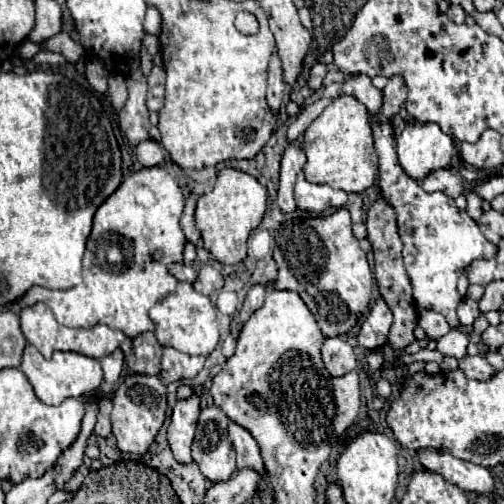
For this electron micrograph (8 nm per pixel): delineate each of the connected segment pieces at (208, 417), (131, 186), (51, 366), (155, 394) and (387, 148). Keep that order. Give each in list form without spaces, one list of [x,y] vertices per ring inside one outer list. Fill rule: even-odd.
[[[206,406],[200,412],[192,458],[210,482],[228,480],[236,470],[234,446],[228,438],[230,418],[218,406]]]
[[[152,166],[152,168],[140,168],[138,172],[134,172],[134,174],[130,174],[128,178],[124,178],[122,180],[122,186],[118,186],[118,190],[114,192],[114,194],[110,194],[110,198],[106,198],[106,202],[102,202],[102,206],[96,210],[96,214],[94,214],[94,226],[92,226],[90,238],[88,238],[88,244],[86,244],[86,254],[84,254],[84,282],[82,284],[78,284],[78,286],[74,286],[74,288],[70,288],[70,290],[50,290],[50,288],[40,288],[40,286],[34,286],[34,288],[30,288],[26,294],[24,294],[24,304],[26,306],[32,306],[32,304],[36,304],[36,302],[46,302],[46,306],[50,306],[50,310],[54,312],[54,316],[56,316],[56,320],[62,324],[62,326],[68,326],[68,328],[90,328],[90,326],[96,326],[96,324],[106,324],[106,326],[110,326],[110,328],[116,328],[116,330],[122,330],[128,338],[136,338],[138,334],[144,334],[144,332],[152,332],[156,326],[154,326],[154,322],[150,320],[150,316],[148,316],[148,310],[154,306],[154,304],[158,304],[158,302],[162,302],[162,298],[166,298],[166,294],[174,294],[174,290],[176,290],[176,286],[178,286],[178,278],[174,278],[174,274],[170,274],[170,264],[176,264],[176,262],[182,262],[182,254],[184,254],[184,246],[186,246],[186,236],[184,236],[184,232],[182,232],[182,228],[180,228],[180,218],[182,218],[182,212],[184,212],[184,204],[186,204],[186,196],[184,196],[184,190],[182,190],[182,186],[168,174],[168,170],[166,168],[162,168],[162,166]],[[112,242],[114,242],[114,248],[118,246],[120,248],[120,252],[122,252],[122,262],[118,262],[118,264],[108,264],[108,260],[106,260],[106,254],[108,254],[108,250],[112,248]]]
[[[32,344],[24,348],[20,370],[26,374],[28,382],[32,384],[38,400],[50,406],[58,406],[64,398],[70,398],[70,396],[80,398],[84,392],[90,392],[102,384],[102,368],[98,360],[76,352],[54,352],[52,358],[46,360]]]
[[[128,374],[116,388],[112,404],[114,404],[114,410],[110,414],[112,434],[116,438],[118,450],[144,454],[148,446],[154,442],[154,436],[166,418],[166,386],[160,382],[158,376]]]
[[[376,124],[374,144],[380,162],[380,190],[382,196],[396,208],[398,212],[398,230],[404,244],[404,266],[412,282],[412,296],[420,308],[440,312],[452,328],[458,326],[456,306],[460,296],[456,292],[456,282],[462,270],[472,260],[488,260],[498,254],[498,246],[486,240],[476,222],[454,206],[454,200],[442,192],[428,194],[422,190],[420,182],[412,180],[400,166],[394,144],[392,144],[392,126]]]

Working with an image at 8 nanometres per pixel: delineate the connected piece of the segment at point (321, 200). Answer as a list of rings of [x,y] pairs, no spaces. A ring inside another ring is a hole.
[[[298,174],[296,186],[294,186],[294,198],[298,208],[306,212],[324,212],[328,208],[340,208],[346,204],[348,194],[344,190],[334,190],[328,184],[312,184],[304,178],[304,174]]]

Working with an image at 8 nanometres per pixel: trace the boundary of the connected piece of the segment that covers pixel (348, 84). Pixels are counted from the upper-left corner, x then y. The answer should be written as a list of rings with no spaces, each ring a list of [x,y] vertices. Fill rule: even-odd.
[[[358,74],[358,76],[348,76],[342,82],[342,92],[348,96],[358,98],[362,104],[366,104],[366,108],[374,114],[380,110],[382,106],[382,92],[378,88],[372,86],[370,78],[366,74]]]

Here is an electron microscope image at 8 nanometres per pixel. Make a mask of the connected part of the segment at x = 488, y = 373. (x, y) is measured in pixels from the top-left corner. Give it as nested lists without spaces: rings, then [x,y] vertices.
[[[464,356],[460,360],[460,368],[464,370],[464,374],[468,378],[474,378],[474,380],[480,380],[480,382],[490,380],[496,374],[496,370],[482,356]]]

